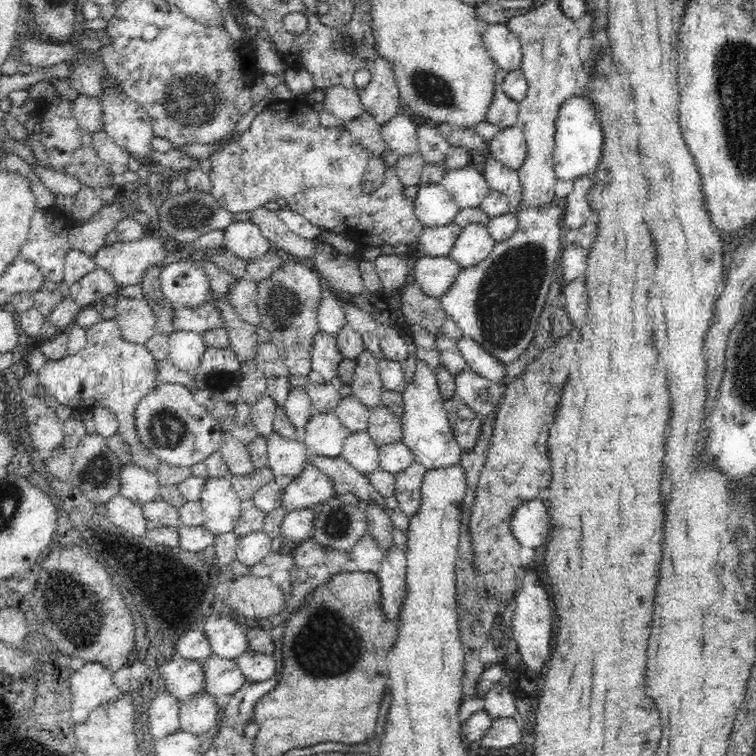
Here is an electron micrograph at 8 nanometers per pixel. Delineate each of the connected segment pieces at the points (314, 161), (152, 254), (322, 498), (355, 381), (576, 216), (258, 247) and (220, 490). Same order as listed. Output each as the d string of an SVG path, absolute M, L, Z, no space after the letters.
M297 98L288 102L272 102L235 141L214 151L209 158L212 163L210 183L211 193L218 204L227 211L238 214L251 212L270 200L284 198L288 207L300 212L320 230L343 235L360 248L381 247L384 244L395 247L400 242L409 246L418 242L424 226L415 215L414 201L402 193L405 187L398 179L392 163L393 157L388 160L390 164L385 185L373 193L364 192L361 184L370 160L370 151L358 144L347 128L320 125L318 115L311 104Z
M150 232L132 242L119 240L116 244L99 248L93 259L96 266L105 270L120 288L140 284L145 270L161 265L168 247L167 240Z
M313 464L304 470L284 488L282 507L290 513L319 507L335 495L332 481Z
M365 348L362 354L355 358L356 368L349 382L352 395L369 409L377 407L381 403L380 393L383 384L378 362L378 357L374 357L372 352Z
M588 175L574 180L573 189L564 198L565 213L563 214L563 219L566 222L566 226L572 230L582 228L582 225L592 214L587 200L587 194L592 183Z
M233 220L223 231L223 248L240 257L246 264L270 250L268 239L261 233L259 226L250 221Z
M208 476L199 502L205 517L204 529L215 536L234 531L240 520L243 501L231 485L230 476Z

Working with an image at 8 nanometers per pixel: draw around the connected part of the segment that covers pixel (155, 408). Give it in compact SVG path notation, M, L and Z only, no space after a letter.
M164 383L155 386L135 408L135 423L139 442L159 462L170 466L190 468L203 462L215 450L219 450L223 428L204 407L193 399L193 393L179 383Z

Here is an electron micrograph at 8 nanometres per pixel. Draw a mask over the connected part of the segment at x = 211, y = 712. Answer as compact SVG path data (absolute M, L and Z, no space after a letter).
M205 690L189 699L181 699L179 706L179 731L190 734L211 734L216 730L219 701Z

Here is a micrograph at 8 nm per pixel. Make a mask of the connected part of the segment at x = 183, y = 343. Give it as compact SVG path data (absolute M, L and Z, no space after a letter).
M176 332L170 335L170 358L180 370L194 370L200 364L206 350L203 336L195 332Z

